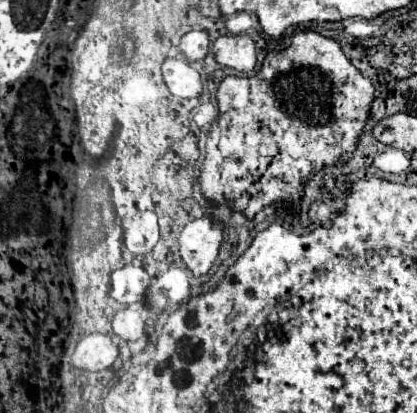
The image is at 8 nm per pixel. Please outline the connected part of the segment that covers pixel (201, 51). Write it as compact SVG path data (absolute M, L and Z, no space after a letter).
M189 31L181 37L181 51L189 61L203 59L209 49L209 39L205 31Z

